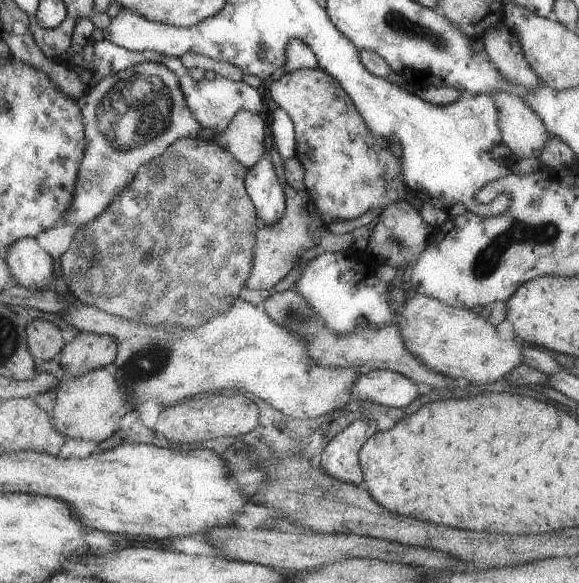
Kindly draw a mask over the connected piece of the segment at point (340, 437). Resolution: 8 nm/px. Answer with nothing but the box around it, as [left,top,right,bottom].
[319,420,368,484]

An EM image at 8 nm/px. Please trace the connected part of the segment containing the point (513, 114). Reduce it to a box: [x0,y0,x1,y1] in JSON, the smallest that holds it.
[489,93,548,158]

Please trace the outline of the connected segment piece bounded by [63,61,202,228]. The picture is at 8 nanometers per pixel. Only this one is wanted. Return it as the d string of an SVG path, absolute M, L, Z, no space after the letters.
M143 61L139 64L131 65L129 68L121 69L119 72L113 74L113 76L104 76L101 82L97 82L95 86L92 86L85 94L76 99L76 103L81 111L81 116L84 120L84 139L86 142L85 150L81 160L78 164L76 183L74 184L74 196L71 199L70 205L64 213L63 223L69 223L77 225L78 228L85 222L90 221L94 216L97 216L104 208L106 204L109 204L113 197L120 193L126 184L134 177L134 172L145 162L149 162L154 156L160 155L165 148L169 146L174 140L180 138L189 137L192 139L199 139L202 126L197 122L197 119L193 116L193 113L187 108L184 101L184 96L180 91L180 84L178 78L168 68L165 68L162 64L152 63L149 61Z

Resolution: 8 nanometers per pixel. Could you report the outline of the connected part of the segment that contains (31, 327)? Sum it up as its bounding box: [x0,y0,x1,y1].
[26,319,66,360]

